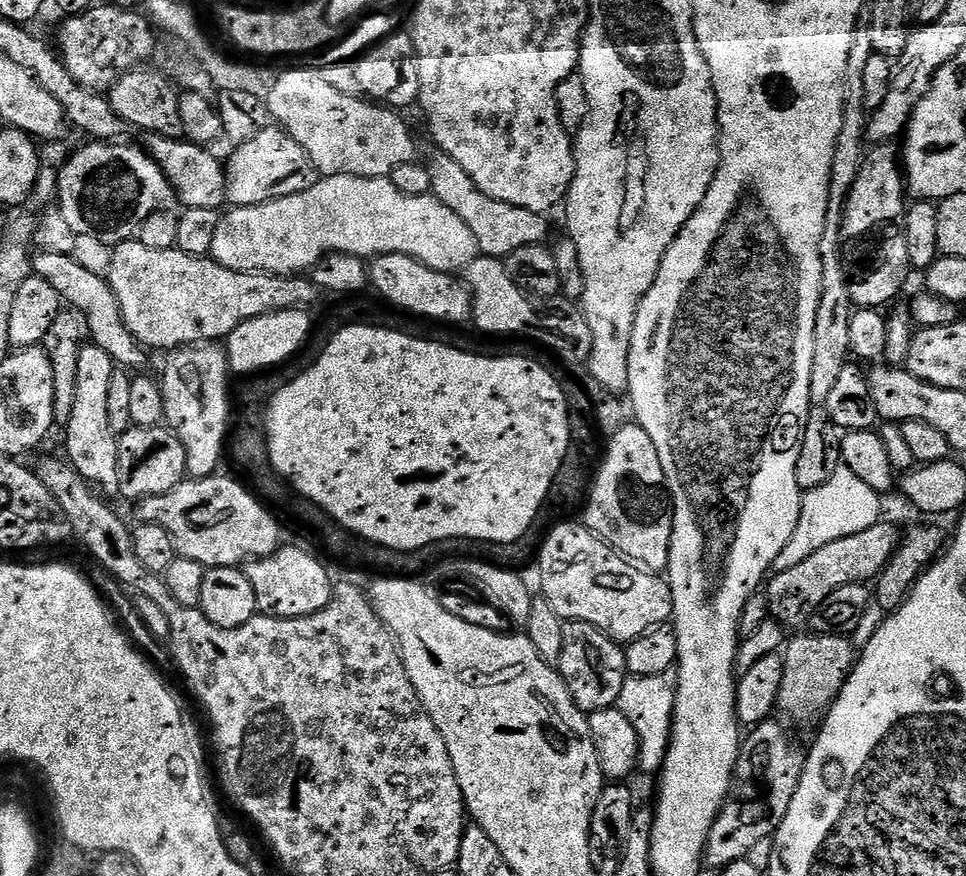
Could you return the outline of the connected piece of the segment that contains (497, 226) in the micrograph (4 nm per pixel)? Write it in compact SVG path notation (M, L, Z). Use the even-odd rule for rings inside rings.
M439 150L433 153L433 156L426 160L432 187L431 195L435 196L438 202L442 202L442 206L454 210L454 214L458 214L462 222L466 222L483 255L503 258L522 246L543 244L549 239L548 224L544 221L547 219L541 213L522 210L522 206L510 206L482 194L482 190L474 186L470 174L466 174L466 170L462 170L462 166L454 162L454 158Z

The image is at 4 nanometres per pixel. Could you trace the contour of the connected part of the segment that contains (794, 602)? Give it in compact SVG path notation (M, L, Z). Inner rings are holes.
M881 522L870 526L870 530L850 534L850 538L838 538L838 542L829 542L827 546L822 546L822 550L814 550L810 558L798 562L798 566L790 566L790 570L775 573L766 584L771 619L789 629L796 628L799 624L807 625L814 610L818 610L818 606L822 606L822 602L826 602L826 598L830 598L830 594L838 590L838 586L875 581L900 547L901 539L901 529Z

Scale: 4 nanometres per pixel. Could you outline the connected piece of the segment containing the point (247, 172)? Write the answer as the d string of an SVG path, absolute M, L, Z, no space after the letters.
M261 127L246 141L237 143L232 157L226 160L225 190L227 203L237 208L264 204L283 196L292 196L316 183L318 173L310 162L306 150L294 142L280 128Z

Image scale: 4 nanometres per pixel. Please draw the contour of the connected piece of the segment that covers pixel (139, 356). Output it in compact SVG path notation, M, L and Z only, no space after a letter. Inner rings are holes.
M53 250L37 251L31 257L31 262L33 273L46 282L50 282L54 290L58 290L58 298L61 302L84 315L91 343L105 350L106 354L110 354L115 365L127 371L138 374L149 371L149 353L130 334L121 317L121 310L117 299L114 298L113 290L103 275L86 270L86 266L75 255L58 253Z

